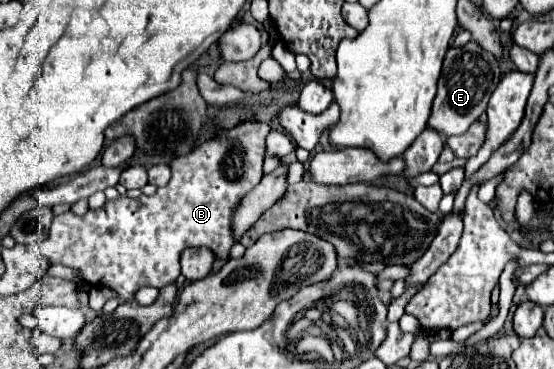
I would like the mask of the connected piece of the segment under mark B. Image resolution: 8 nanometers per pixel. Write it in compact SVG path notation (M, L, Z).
M245 122L245 124L237 124L235 128L221 130L217 136L205 140L197 150L193 150L193 154L175 158L175 160L171 162L171 180L169 180L169 184L163 186L163 188L157 188L157 192L155 192L153 196L139 196L137 200L129 200L127 196L119 196L115 202L107 202L107 206L105 206L103 210L97 210L97 212L89 210L83 218L75 216L73 212L65 212L65 214L61 214L61 216L55 216L55 218L53 218L53 224L51 224L51 230L49 230L49 236L41 242L41 254L43 254L51 264L63 264L63 266L75 268L77 274L79 274L83 280L87 280L89 284L93 284L93 286L107 286L107 288L115 290L123 302L131 300L131 298L133 298L133 292L139 290L139 288L143 288L143 286L163 288L163 286L167 286L167 284L175 282L175 278L179 276L179 256L181 256L181 252L183 252L185 248L191 248L191 246L207 246L207 248L215 254L217 260L225 260L225 262L231 260L231 248L233 248L233 244L237 242L237 240L233 238L233 234L231 234L231 218L233 218L233 214L235 214L239 202L243 200L243 196L245 196L247 192L251 192L251 190L259 184L259 180L263 178L263 160L265 160L265 150L263 150L263 146L265 146L265 138L267 138L269 130L271 130L269 124L265 124L265 122Z

